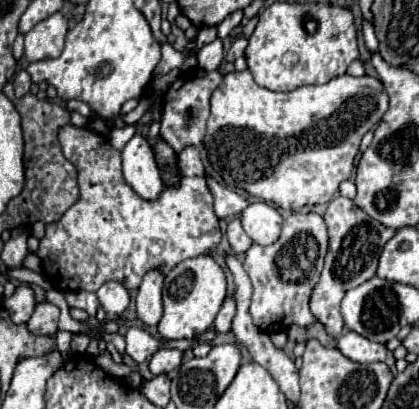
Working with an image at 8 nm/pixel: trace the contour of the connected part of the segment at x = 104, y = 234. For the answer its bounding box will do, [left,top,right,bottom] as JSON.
[38,125,222,291]

